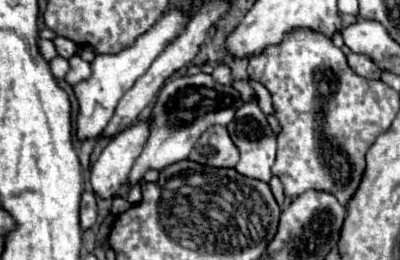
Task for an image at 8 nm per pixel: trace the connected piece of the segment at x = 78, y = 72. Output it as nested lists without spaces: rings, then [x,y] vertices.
[[[74,55],[70,59],[70,71],[66,75],[66,81],[70,85],[76,85],[76,83],[80,83],[80,81],[84,81],[88,77],[90,77],[90,63],[86,63],[80,55]]]

